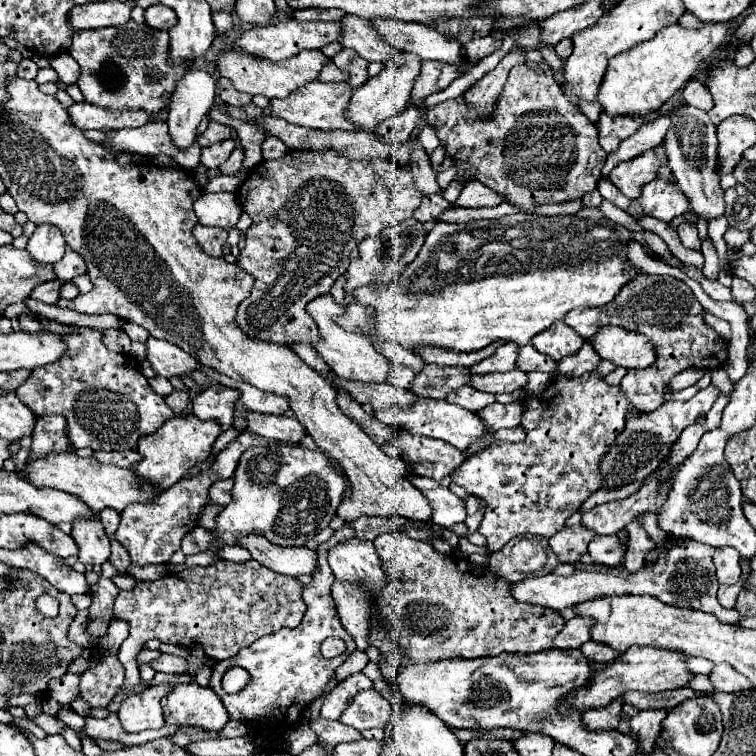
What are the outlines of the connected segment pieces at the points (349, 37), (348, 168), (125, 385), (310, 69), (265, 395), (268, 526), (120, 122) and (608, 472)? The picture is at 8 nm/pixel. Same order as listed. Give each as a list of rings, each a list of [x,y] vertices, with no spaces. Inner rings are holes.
[[[348,14],[342,24],[344,36],[340,38],[340,42],[344,44],[344,48],[356,50],[368,62],[384,64],[386,60],[392,60],[396,54],[400,54],[400,50],[394,50],[390,44],[386,44],[386,40],[382,40],[382,36],[378,36],[378,32],[374,32],[370,20]]]
[[[288,150],[282,160],[264,160],[248,172],[236,196],[242,210],[252,218],[238,264],[256,280],[250,298],[238,306],[236,324],[254,340],[286,346],[296,342],[314,346],[318,342],[318,326],[306,312],[306,304],[316,296],[330,294],[336,278],[342,276],[350,260],[358,256],[358,244],[366,236],[378,236],[384,228],[410,218],[422,204],[422,194],[412,186],[410,172],[400,168],[394,160],[360,162],[342,158],[332,150]]]
[[[74,324],[64,326],[70,328],[70,332],[58,336],[64,340],[66,352],[56,362],[34,368],[28,380],[16,388],[16,396],[30,406],[36,416],[58,414],[66,418],[70,452],[84,446],[92,450],[132,450],[138,438],[156,432],[166,420],[178,416],[164,398],[148,386],[136,360],[104,346],[102,330]]]
[[[230,46],[218,54],[216,70],[220,76],[226,76],[228,80],[232,80],[236,90],[252,94],[252,96],[262,94],[262,96],[274,100],[274,98],[286,98],[298,86],[318,80],[318,74],[326,62],[328,62],[328,58],[320,50],[306,50],[306,52],[300,52],[298,56],[286,58],[282,62],[270,62],[270,60],[258,60],[256,56],[250,56],[248,52],[240,52],[240,48]]]
[[[200,364],[200,370],[204,370],[204,374],[208,374],[212,380],[218,380],[224,386],[236,388],[242,392],[236,410],[234,410],[234,428],[236,430],[244,430],[246,428],[246,410],[254,410],[254,412],[262,412],[262,414],[284,414],[290,408],[290,402],[286,400],[286,396],[274,396],[272,392],[262,392],[246,382],[240,380],[230,380],[228,376],[222,376],[216,368],[204,366]]]
[[[276,442],[262,448],[250,448],[242,454],[236,468],[232,502],[216,516],[208,552],[218,554],[226,544],[240,544],[240,540],[252,532],[262,534],[278,546],[306,546],[314,532],[328,526],[342,500],[344,488],[342,476],[320,452]]]
[[[74,102],[70,108],[66,108],[70,122],[80,128],[94,128],[94,130],[108,130],[108,128],[132,128],[132,126],[144,126],[148,122],[164,122],[168,120],[168,108],[162,112],[110,112],[110,108],[98,108],[98,104],[90,102]]]
[[[710,384],[708,388],[700,390],[694,398],[690,398],[686,402],[664,402],[662,408],[658,408],[654,412],[640,414],[640,416],[630,414],[626,418],[626,428],[622,430],[622,434],[616,438],[616,442],[610,446],[608,454],[602,460],[602,474],[606,478],[606,482],[602,486],[614,488],[614,486],[622,486],[622,484],[628,484],[634,480],[642,482],[648,474],[654,472],[654,468],[660,466],[662,458],[666,454],[670,454],[680,432],[686,426],[694,424],[700,414],[706,414],[718,396],[720,396],[718,388],[714,388],[714,384]]]

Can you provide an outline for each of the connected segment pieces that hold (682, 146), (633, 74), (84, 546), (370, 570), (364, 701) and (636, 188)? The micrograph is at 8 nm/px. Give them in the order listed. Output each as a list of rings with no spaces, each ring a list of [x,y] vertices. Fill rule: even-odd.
[[[686,104],[682,110],[672,114],[672,126],[666,132],[664,148],[670,162],[670,170],[676,178],[676,186],[690,198],[690,210],[704,220],[724,216],[724,190],[720,186],[718,174],[718,138],[716,126],[710,122],[708,114],[700,108]]]
[[[730,20],[730,24],[704,22],[700,28],[682,28],[680,24],[672,24],[662,28],[652,40],[646,40],[632,50],[614,56],[608,64],[598,94],[600,106],[610,116],[648,114],[650,110],[662,106],[698,72],[702,64],[716,56],[716,52],[726,42],[726,32],[734,24],[734,20]]]
[[[78,520],[74,522],[72,536],[78,544],[78,562],[82,564],[104,564],[110,558],[110,538],[106,536],[100,520]]]
[[[354,536],[350,540],[344,540],[342,544],[336,544],[328,552],[328,564],[338,580],[348,580],[348,582],[360,580],[368,584],[372,600],[386,584],[386,572],[370,540]]]
[[[364,690],[352,700],[352,704],[344,710],[340,720],[342,724],[354,726],[358,730],[366,730],[366,728],[388,726],[390,716],[392,716],[390,702],[382,698],[376,690]]]
[[[646,150],[642,152],[642,156],[618,164],[608,178],[626,198],[634,200],[640,194],[640,188],[656,178],[656,172],[658,172],[658,158],[652,150]]]

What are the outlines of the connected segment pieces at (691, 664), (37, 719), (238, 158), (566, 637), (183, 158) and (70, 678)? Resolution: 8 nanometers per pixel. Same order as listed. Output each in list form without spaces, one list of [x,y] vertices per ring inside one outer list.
[[[687,656],[685,662],[690,671],[696,674],[708,675],[714,667],[711,661],[701,657]]]
[[[40,714],[40,716],[34,716],[34,718],[30,718],[34,724],[38,724],[46,734],[60,734],[62,732],[62,728],[64,728],[64,724],[58,720],[58,718],[54,718],[54,716],[48,716],[48,714]]]
[[[236,148],[236,150],[230,154],[230,158],[218,168],[220,174],[228,176],[228,174],[236,174],[236,172],[240,172],[240,168],[242,168],[242,160],[244,160],[244,150],[242,150],[242,148]]]
[[[574,616],[572,620],[568,620],[562,628],[562,632],[554,638],[554,646],[556,648],[580,648],[584,642],[590,640],[590,618],[582,618],[582,616]]]
[[[195,142],[188,150],[179,150],[179,166],[188,169],[197,168],[200,164],[201,147]]]
[[[64,674],[62,678],[52,680],[50,688],[48,688],[48,696],[58,700],[60,704],[68,706],[78,696],[78,676]]]

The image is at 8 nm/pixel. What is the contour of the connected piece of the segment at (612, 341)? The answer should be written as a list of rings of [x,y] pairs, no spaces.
[[[610,326],[610,328],[600,328],[590,340],[592,348],[598,352],[598,356],[602,360],[610,360],[612,364],[616,366],[622,366],[622,368],[648,368],[652,362],[654,362],[654,346],[638,332],[630,332],[630,330],[624,330],[624,328],[618,328],[618,326]]]

